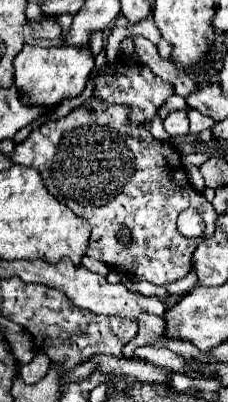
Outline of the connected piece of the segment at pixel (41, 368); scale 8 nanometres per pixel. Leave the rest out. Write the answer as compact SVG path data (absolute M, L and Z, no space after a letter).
M39 352L39 354L35 354L35 358L29 364L21 366L19 376L23 378L23 382L35 384L37 380L41 380L45 376L45 372L47 372L47 364L45 362L49 362L49 358Z

